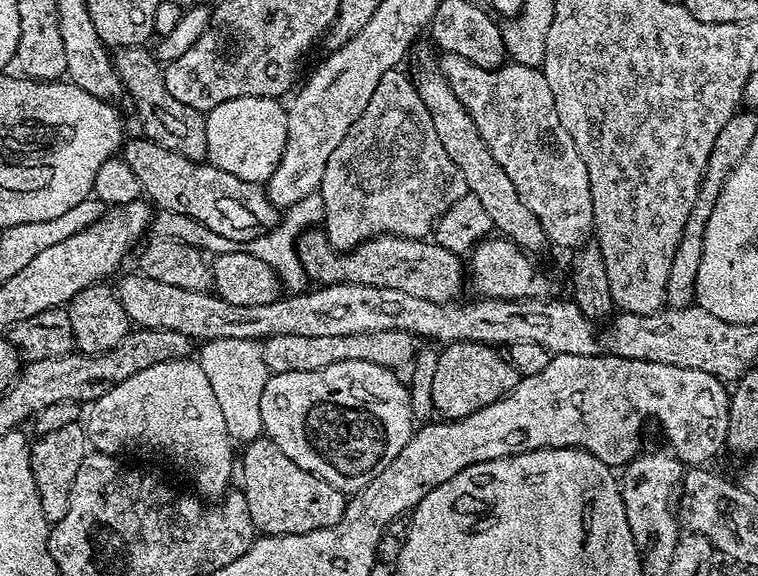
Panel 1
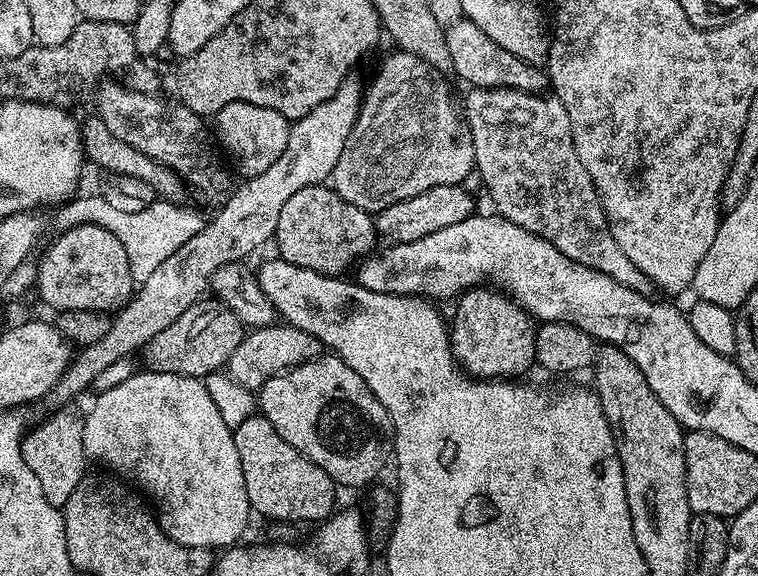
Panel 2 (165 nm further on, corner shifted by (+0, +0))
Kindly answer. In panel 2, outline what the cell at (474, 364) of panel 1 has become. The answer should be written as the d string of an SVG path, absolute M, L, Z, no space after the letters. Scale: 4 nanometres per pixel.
M492 286L469 288L455 301L456 313L450 316L450 339L452 355L463 371L473 378L481 380L504 380L520 378L528 367L536 364L536 329L537 321L521 308L511 296Z

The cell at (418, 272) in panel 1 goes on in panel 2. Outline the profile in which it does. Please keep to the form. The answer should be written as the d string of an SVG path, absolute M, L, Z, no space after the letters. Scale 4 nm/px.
M321 183L308 185L287 199L278 217L274 245L284 264L309 268L323 276L339 277L343 268L351 269L369 255L377 247L376 240L375 219L346 202L335 188Z

